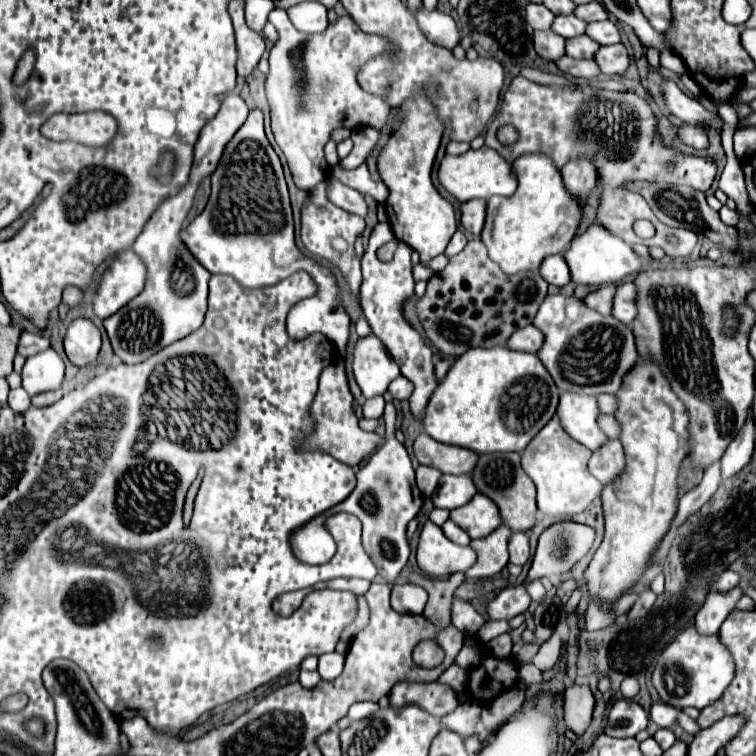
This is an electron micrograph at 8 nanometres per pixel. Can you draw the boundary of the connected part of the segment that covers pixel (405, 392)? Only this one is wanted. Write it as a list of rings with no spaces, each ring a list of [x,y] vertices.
[[[398,376],[392,384],[390,384],[390,392],[392,392],[392,396],[394,398],[398,398],[398,400],[408,400],[408,396],[412,396],[412,382],[408,380],[408,378],[404,378],[404,376]]]

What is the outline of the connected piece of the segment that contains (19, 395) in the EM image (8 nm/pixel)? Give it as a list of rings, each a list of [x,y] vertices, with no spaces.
[[[24,388],[10,390],[8,406],[10,406],[16,414],[24,414],[24,412],[30,408],[30,396],[28,396],[28,392],[26,392]]]

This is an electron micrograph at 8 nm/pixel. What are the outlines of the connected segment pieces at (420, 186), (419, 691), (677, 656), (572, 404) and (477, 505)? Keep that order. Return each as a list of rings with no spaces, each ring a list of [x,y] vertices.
[[[420,92],[420,96],[412,96],[412,100],[404,100],[400,106],[400,122],[398,128],[390,134],[386,146],[378,156],[378,174],[382,182],[388,186],[390,194],[386,200],[386,214],[394,236],[400,242],[406,242],[420,254],[422,262],[442,254],[452,234],[456,232],[456,216],[454,208],[448,200],[444,200],[430,180],[432,164],[438,152],[444,122],[436,116],[436,108],[432,108],[432,100]]]
[[[398,682],[390,692],[390,706],[402,708],[408,704],[416,704],[418,708],[428,710],[432,716],[442,718],[454,712],[458,700],[454,690],[440,682]]]
[[[684,628],[664,652],[660,652],[656,668],[652,672],[652,684],[658,690],[662,702],[674,708],[694,706],[698,710],[716,702],[734,678],[734,660],[728,648],[724,648],[718,636],[700,636],[696,628]]]
[[[564,392],[560,396],[556,414],[560,418],[562,428],[586,448],[596,450],[608,440],[606,434],[596,424],[600,410],[598,410],[594,396],[580,396],[580,394]]]
[[[476,494],[468,504],[452,510],[450,520],[470,538],[484,538],[502,524],[498,506],[484,494]]]

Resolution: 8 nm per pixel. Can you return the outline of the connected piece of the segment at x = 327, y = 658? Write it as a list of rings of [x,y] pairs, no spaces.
[[[322,654],[318,658],[318,672],[324,680],[334,680],[344,668],[344,656],[340,654]]]

